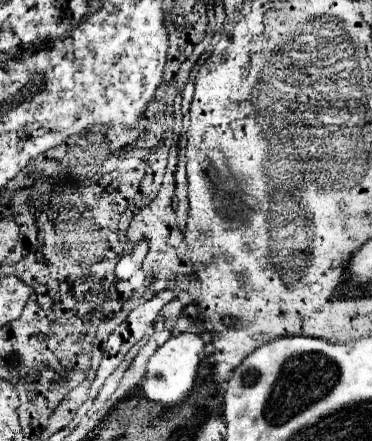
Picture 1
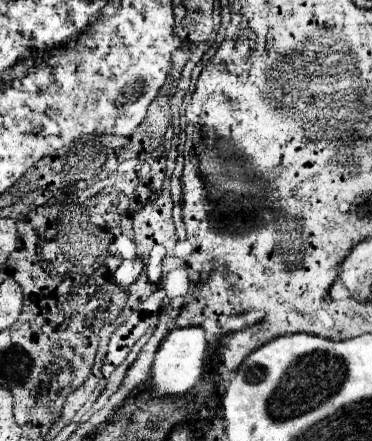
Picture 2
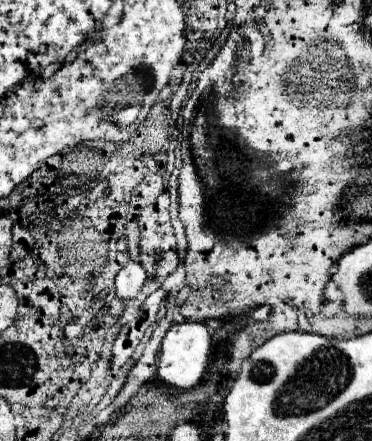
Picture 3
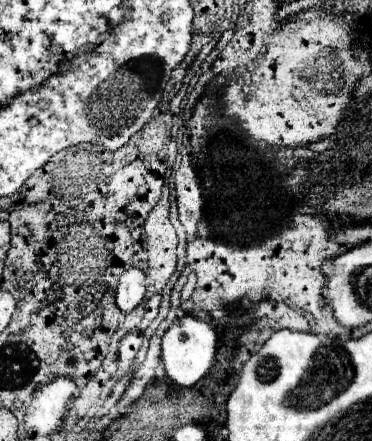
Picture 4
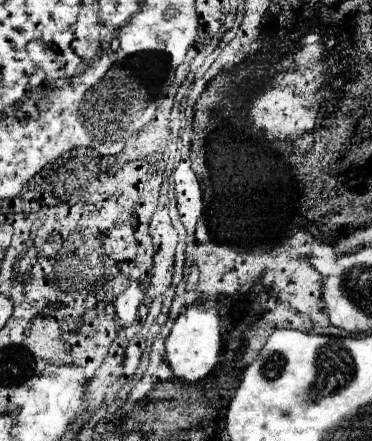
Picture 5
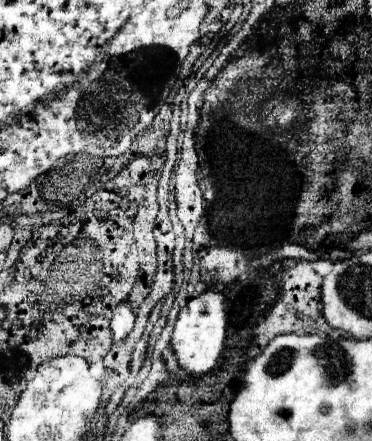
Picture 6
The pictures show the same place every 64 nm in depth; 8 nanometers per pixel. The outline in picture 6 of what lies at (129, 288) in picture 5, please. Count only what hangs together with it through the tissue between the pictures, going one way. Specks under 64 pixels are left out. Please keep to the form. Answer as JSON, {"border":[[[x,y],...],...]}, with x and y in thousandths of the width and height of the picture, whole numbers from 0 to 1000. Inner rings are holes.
{"border":[[[323,685],[301,717],[306,776],[328,776],[355,744],[360,744],[360,703],[355,703],[349,685]]]}

